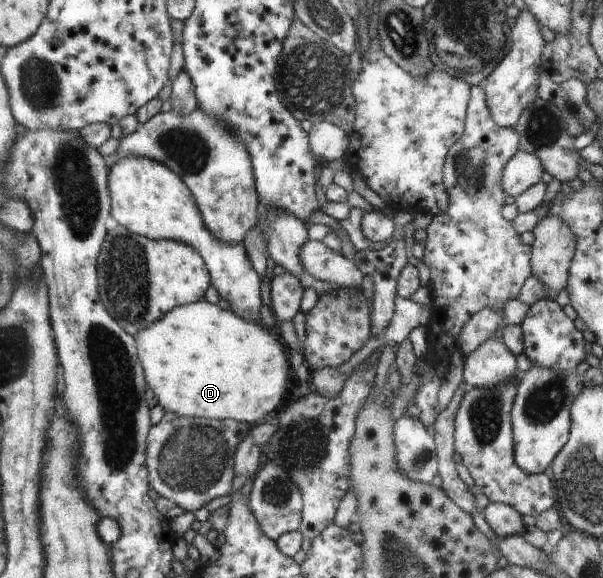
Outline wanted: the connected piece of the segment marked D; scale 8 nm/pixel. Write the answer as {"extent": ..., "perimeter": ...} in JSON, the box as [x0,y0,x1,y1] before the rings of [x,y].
{"extent":[135,299,288,425],"perimeter":[[[206,299],[180,305],[150,327],[143,328],[135,340],[147,388],[152,389],[166,413],[182,417],[232,419],[250,425],[250,422],[258,422],[281,406],[288,380],[288,358],[282,344],[264,328],[258,328],[258,323],[236,316],[231,310],[223,310]]]}

